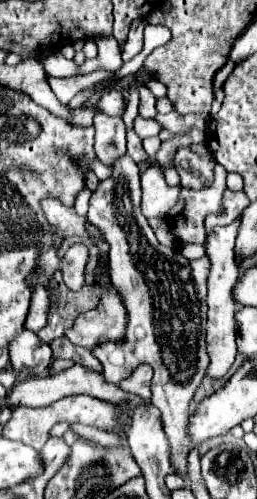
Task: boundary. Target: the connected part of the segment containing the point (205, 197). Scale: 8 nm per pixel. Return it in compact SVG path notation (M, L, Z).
M216 164L214 168L214 182L204 190L188 190L182 188L180 206L184 210L172 218L172 234L176 236L176 246L182 246L186 242L204 244L206 232L204 232L204 218L208 214L222 212L222 194L226 190L226 168Z

